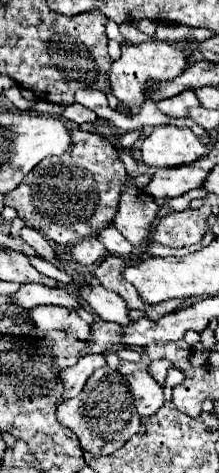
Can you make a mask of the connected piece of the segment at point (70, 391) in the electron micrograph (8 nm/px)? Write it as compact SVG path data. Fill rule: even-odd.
M99 353L99 355L85 355L79 359L79 363L75 363L73 367L61 371L61 385L65 387L65 395L63 399L69 399L69 397L77 397L87 381L87 377L99 369L99 367L105 367L105 355Z

